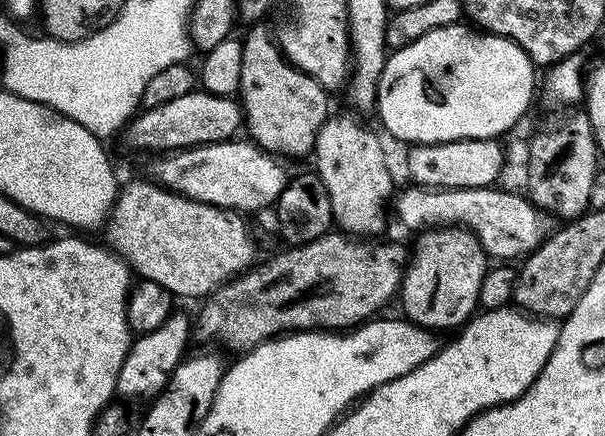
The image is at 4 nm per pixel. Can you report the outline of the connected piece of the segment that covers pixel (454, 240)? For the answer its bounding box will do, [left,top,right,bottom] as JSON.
[400,227,488,331]

